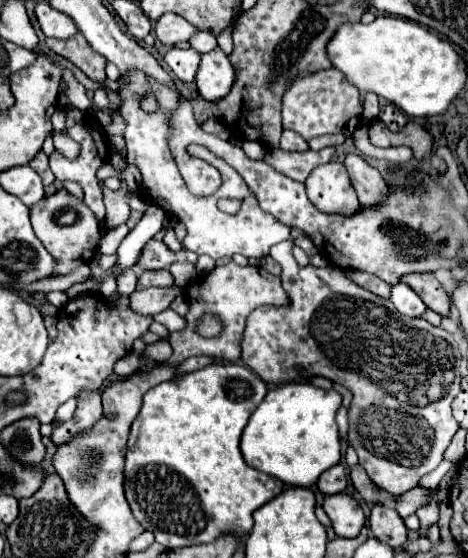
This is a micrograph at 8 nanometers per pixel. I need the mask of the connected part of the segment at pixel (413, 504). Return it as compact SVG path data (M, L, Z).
M414 487L408 492L401 495L396 503L396 510L399 516L404 520L418 509L420 506L427 504L430 501L430 494L433 490Z

